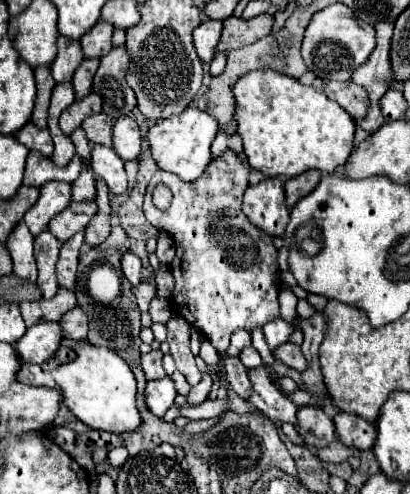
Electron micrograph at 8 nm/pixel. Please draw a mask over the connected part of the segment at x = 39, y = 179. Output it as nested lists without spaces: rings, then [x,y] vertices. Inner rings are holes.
[[[31,151],[27,155],[27,167],[25,167],[25,177],[23,183],[41,187],[47,181],[67,181],[73,183],[81,173],[81,157],[75,153],[69,165],[57,167],[49,157],[41,155],[39,151]]]

